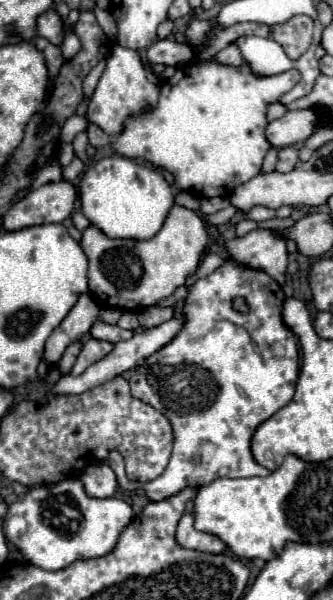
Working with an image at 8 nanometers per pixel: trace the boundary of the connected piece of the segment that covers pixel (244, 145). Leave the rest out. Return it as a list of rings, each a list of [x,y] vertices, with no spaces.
[[[190,63],[176,69],[174,77],[162,83],[156,107],[146,107],[138,115],[124,121],[124,129],[112,141],[112,151],[130,159],[146,159],[148,163],[166,169],[174,175],[176,187],[182,191],[204,193],[204,197],[226,197],[240,185],[258,175],[270,143],[264,139],[266,107],[278,101],[280,95],[290,91],[300,79],[298,71],[286,71],[284,75],[272,75],[272,79],[256,79],[248,65],[240,69],[224,67],[218,63]]]

